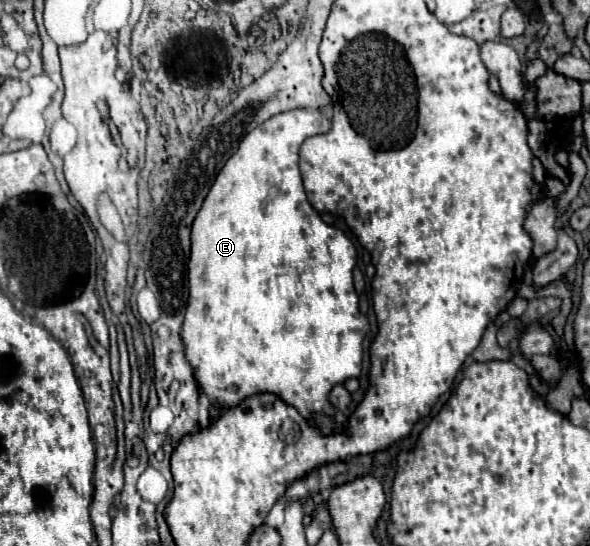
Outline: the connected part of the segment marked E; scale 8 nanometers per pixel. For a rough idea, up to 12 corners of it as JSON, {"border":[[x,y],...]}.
{"border":[[297,108],[191,228],[199,388],[303,416],[361,374],[353,242],[309,204]]}

